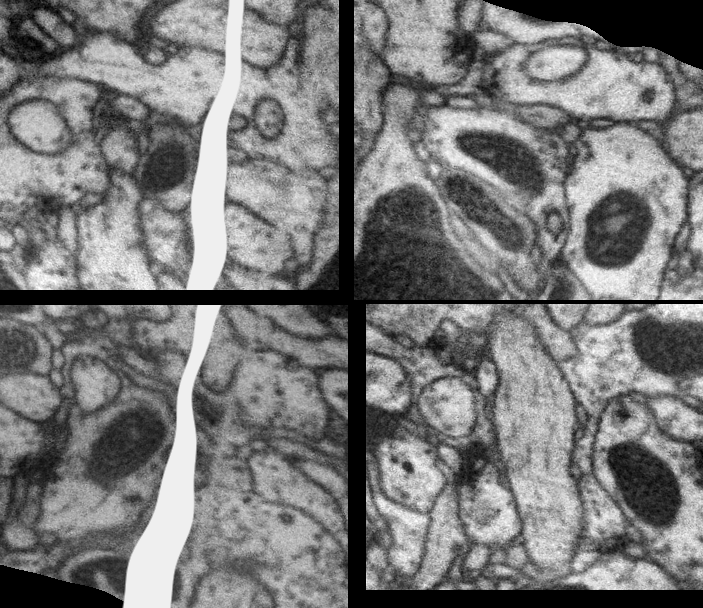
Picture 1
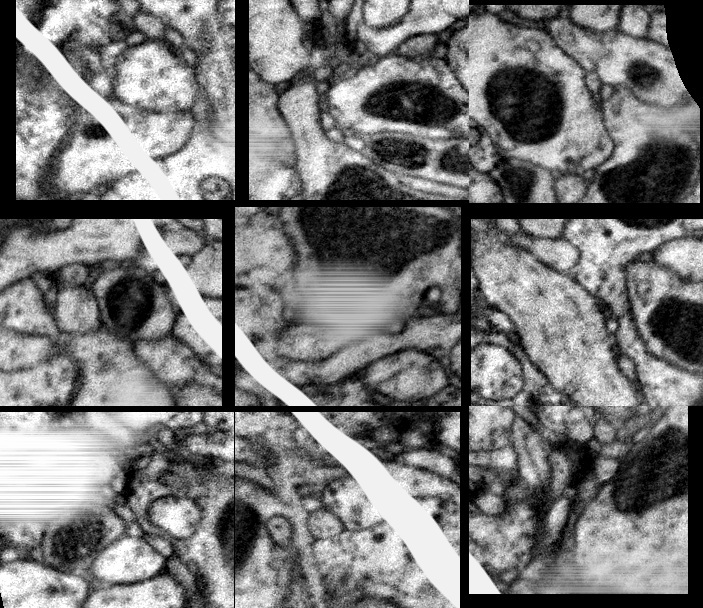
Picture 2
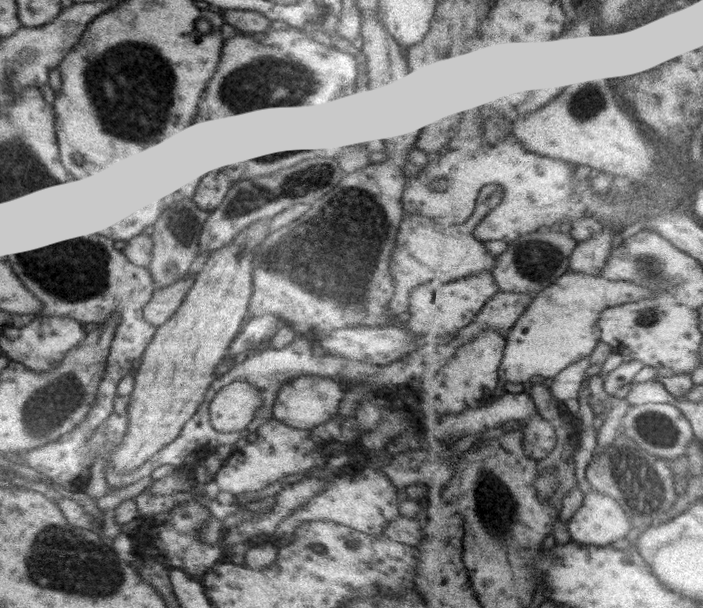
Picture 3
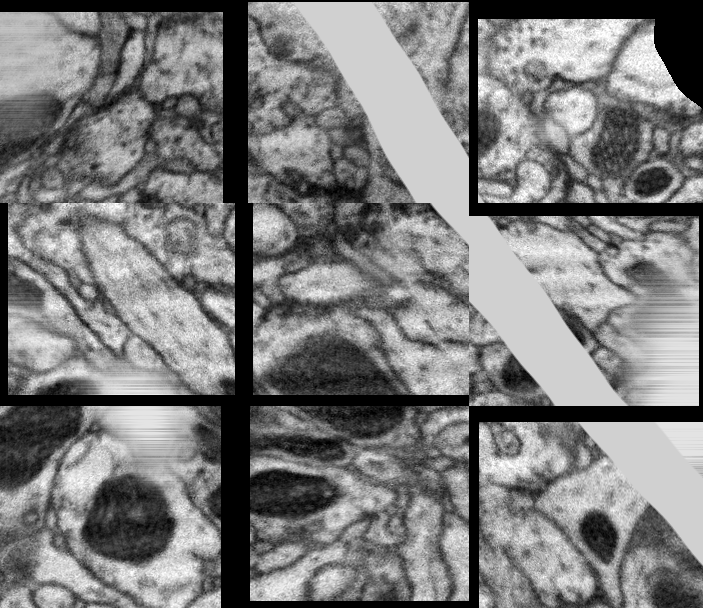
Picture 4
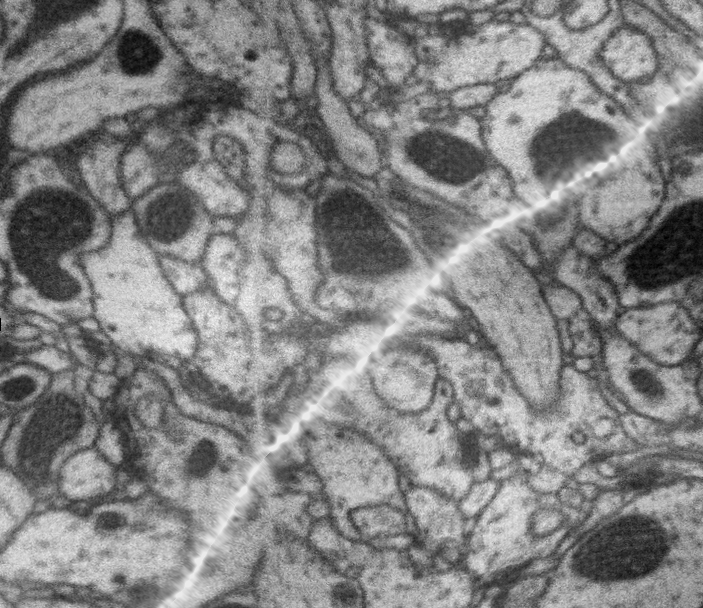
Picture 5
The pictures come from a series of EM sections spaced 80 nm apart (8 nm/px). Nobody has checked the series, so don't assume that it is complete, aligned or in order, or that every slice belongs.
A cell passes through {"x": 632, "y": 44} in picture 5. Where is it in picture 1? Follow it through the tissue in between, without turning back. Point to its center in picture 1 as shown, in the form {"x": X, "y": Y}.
{"x": 696, "y": 138}

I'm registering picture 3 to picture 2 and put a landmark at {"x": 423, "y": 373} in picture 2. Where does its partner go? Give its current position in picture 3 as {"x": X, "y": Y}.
{"x": 298, "y": 402}

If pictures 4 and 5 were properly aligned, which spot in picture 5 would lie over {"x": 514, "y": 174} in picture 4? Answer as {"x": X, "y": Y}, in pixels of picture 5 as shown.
{"x": 167, "y": 420}

